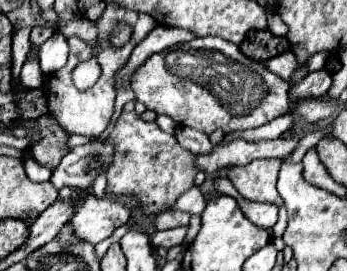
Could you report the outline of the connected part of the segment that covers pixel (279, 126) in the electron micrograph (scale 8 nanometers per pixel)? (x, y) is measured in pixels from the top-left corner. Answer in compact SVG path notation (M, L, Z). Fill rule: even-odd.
M283 115L283 117L277 117L261 127L255 127L255 129L247 129L247 131L233 131L233 133L227 133L223 137L221 143L231 143L235 139L245 139L245 141L263 141L263 139L277 139L281 137L285 131L291 129L291 123L293 119L289 115Z

